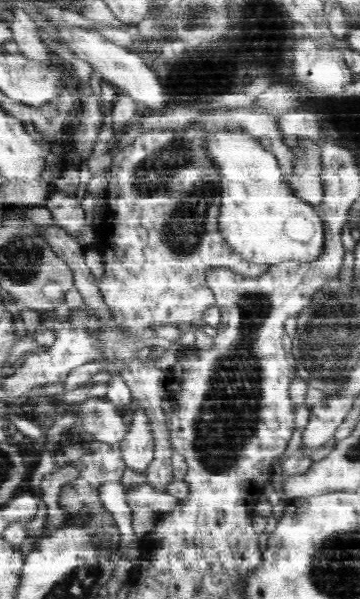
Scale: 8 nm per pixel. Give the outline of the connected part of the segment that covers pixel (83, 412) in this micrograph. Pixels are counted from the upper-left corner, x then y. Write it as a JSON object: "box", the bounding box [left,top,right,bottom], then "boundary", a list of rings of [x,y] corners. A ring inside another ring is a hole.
{"box":[73,397,128,444],"boundary":[[[104,397],[87,398],[85,403],[81,403],[79,409],[73,411],[79,417],[78,427],[73,428],[75,433],[81,436],[89,433],[94,441],[118,444],[127,433],[128,420],[111,402]]]}

